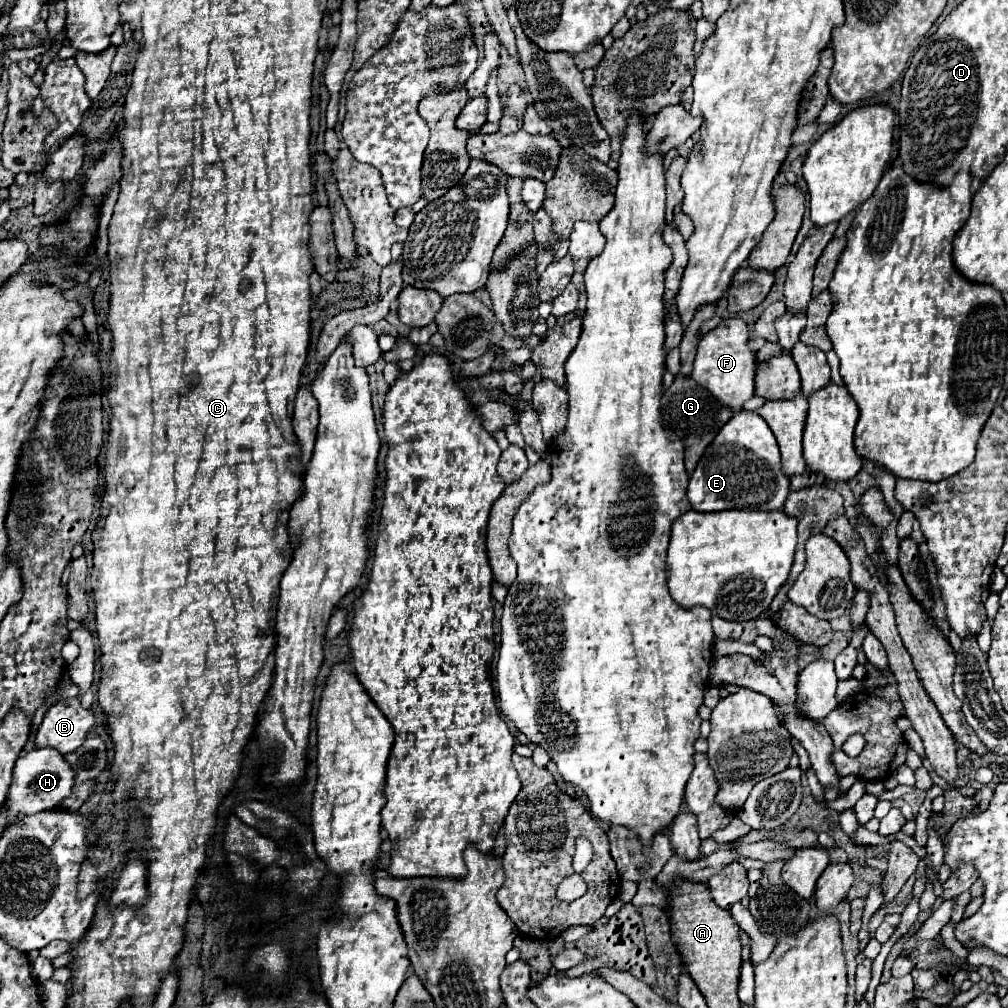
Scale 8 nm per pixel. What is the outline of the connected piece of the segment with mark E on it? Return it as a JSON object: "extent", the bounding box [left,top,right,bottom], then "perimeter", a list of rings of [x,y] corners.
{"extent":[688,412,790,512],"perimeter":[[[736,412],[718,432],[710,448],[706,448],[696,470],[690,476],[688,500],[698,512],[716,512],[716,510],[780,510],[790,492],[788,476],[780,470],[780,452],[764,418],[756,412]]]}

